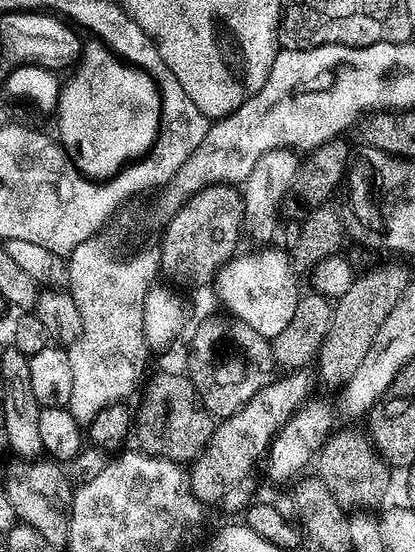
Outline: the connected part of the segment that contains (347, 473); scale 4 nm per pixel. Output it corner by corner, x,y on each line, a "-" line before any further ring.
363,428
339,429
329,434
328,440
317,454
314,463
316,475
324,479
326,487
330,488
330,493
344,510
374,509
374,506
383,501
390,489
391,466

